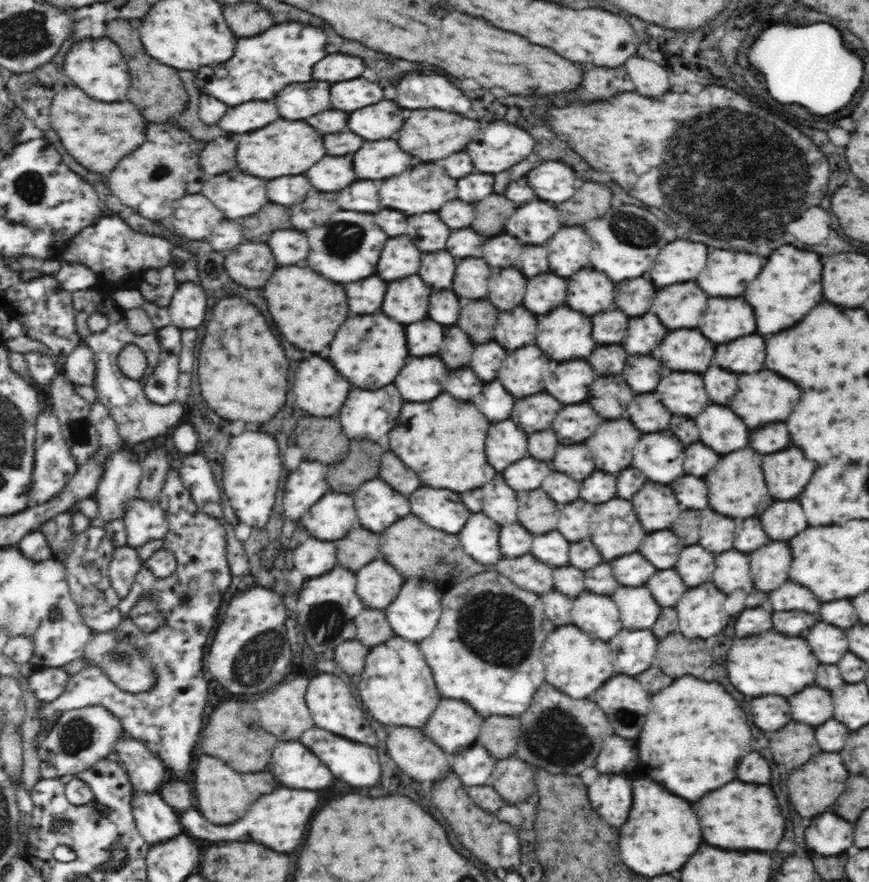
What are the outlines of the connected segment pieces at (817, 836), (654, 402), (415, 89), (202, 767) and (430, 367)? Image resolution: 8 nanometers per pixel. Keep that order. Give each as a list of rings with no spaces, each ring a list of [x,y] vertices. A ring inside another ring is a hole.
[[[822,812],[806,828],[806,844],[818,854],[842,854],[852,846],[852,824],[836,814]]]
[[[658,394],[636,396],[626,408],[626,416],[642,432],[660,432],[670,424],[670,412],[660,402]]]
[[[408,74],[396,84],[396,104],[402,108],[440,108],[458,114],[470,112],[472,104],[464,92],[454,88],[444,76]]]
[[[200,756],[198,764],[194,768],[194,792],[198,800],[196,808],[206,820],[214,824],[232,824],[234,820],[242,818],[248,810],[248,806],[260,798],[262,794],[268,794],[276,788],[274,776],[270,772],[250,772],[250,774],[238,774],[228,764],[224,764],[220,758],[212,756]]]
[[[408,358],[404,370],[396,376],[394,386],[408,402],[430,402],[442,392],[442,378],[446,378],[446,366],[440,358]]]

